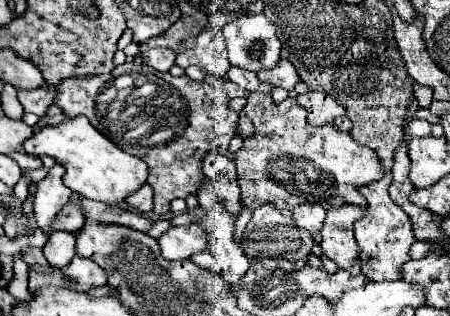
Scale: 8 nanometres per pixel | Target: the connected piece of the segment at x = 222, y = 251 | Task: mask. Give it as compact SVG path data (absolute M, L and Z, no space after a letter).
M223 209L219 219L213 221L213 233L209 241L209 251L217 261L215 267L221 271L223 279L233 285L239 283L239 279L245 275L251 263L249 257L243 253L243 249L239 249L239 245L233 239L235 221L237 217L231 215L227 209Z

